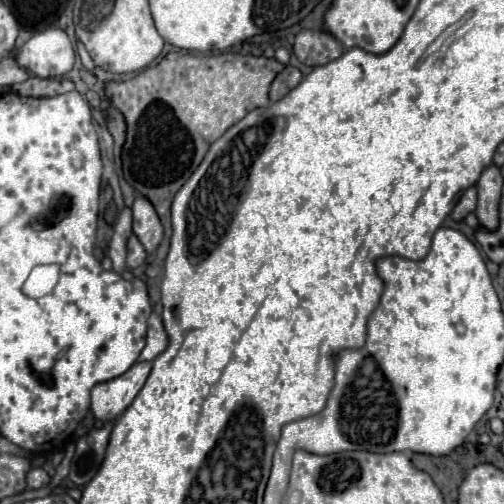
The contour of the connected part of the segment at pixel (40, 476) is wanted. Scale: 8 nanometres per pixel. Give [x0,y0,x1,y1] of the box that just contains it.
[26,468,50,490]

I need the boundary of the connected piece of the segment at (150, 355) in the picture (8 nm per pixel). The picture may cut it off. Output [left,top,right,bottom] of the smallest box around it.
[140,314,168,360]

